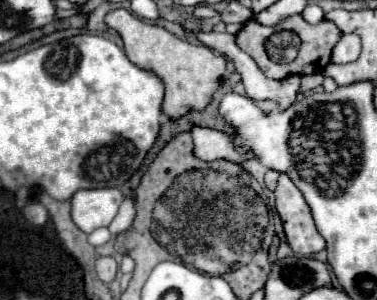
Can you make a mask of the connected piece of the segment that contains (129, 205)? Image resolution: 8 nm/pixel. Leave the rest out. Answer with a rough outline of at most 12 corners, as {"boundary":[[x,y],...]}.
{"boundary":[[133,201],[121,203],[117,217],[109,225],[111,235],[127,231],[135,217]]}

